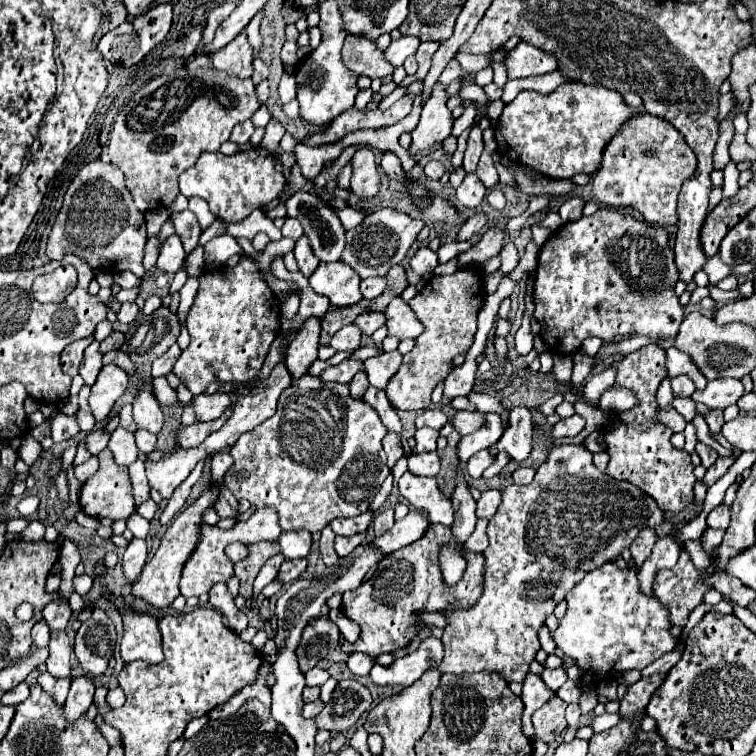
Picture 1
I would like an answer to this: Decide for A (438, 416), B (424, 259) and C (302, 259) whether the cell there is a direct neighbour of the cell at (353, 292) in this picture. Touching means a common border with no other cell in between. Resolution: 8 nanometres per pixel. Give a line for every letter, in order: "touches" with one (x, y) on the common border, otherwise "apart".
A: apart
B: apart
C: touches (315, 269)

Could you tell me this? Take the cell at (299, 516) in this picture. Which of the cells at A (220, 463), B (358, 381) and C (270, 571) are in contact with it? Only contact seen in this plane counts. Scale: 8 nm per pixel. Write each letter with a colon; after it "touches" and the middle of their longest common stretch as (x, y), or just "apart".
A: touches (229, 465)
B: touches (352, 394)
C: apart

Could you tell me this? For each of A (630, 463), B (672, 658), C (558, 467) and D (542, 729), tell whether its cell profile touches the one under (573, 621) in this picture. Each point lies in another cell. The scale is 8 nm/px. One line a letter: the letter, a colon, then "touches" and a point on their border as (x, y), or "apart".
A: apart
B: touches (657, 659)
C: touches (586, 574)
D: apart

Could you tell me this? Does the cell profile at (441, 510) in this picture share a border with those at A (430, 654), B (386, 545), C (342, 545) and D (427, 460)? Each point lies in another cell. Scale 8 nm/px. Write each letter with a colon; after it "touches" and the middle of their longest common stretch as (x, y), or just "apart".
A: apart
B: touches (423, 513)
C: apart
D: touches (420, 475)

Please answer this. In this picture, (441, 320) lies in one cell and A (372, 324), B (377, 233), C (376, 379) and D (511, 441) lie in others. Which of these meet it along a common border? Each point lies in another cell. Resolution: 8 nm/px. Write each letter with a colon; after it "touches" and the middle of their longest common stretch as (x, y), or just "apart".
A: apart
B: apart
C: touches (395, 373)
D: apart

